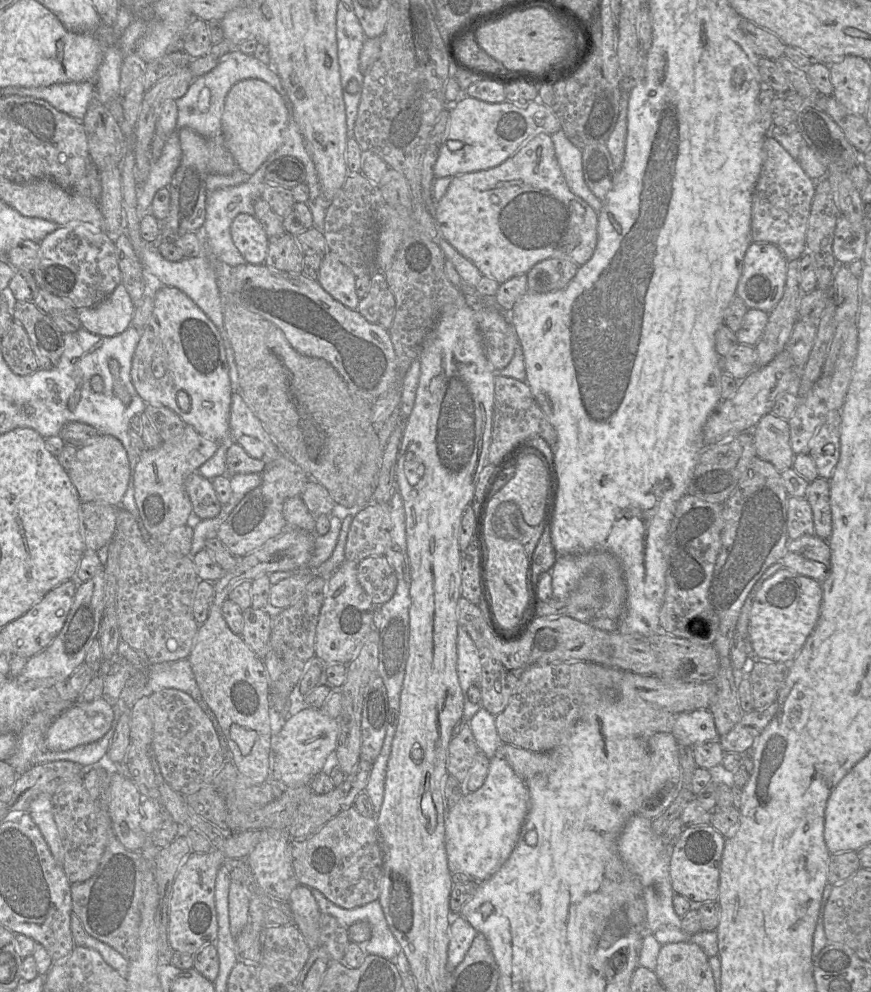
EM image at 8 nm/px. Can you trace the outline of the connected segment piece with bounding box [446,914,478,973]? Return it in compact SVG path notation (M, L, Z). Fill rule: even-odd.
M460 914L452 917L446 964L449 973L462 962L477 934L477 931Z

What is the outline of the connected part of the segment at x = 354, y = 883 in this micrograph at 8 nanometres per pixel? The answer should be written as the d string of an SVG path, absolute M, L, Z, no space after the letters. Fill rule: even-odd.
M350 806L311 836L291 839L289 853L299 884L320 891L335 905L353 909L378 900L383 852L375 816L364 817Z

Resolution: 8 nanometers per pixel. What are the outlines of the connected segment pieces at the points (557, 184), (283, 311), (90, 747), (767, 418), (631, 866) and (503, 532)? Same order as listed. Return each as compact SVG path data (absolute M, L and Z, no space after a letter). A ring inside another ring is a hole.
M540 133L530 138L515 154L497 167L453 177L444 196L436 202L436 220L442 238L468 259L483 276L494 279L498 284L502 284L517 275L527 274L537 263L550 258L568 259L581 266L592 257L598 241L598 212L570 190L559 166L551 135L546 133Z
M245 263L231 269L238 302L247 310L277 326L289 344L302 355L329 362L346 382L351 395L374 402L397 382L397 357L389 331L379 323L368 322L357 310L351 310L332 298L318 283L303 273L288 273L267 265Z
M112 722L109 731L97 742L80 745L74 749L62 752L46 750L38 753L36 763L48 763L54 761L71 761L82 768L92 768L105 762L110 741L113 738L117 722Z
M771 412L764 415L753 429L753 439L756 455L770 462L780 473L792 467L795 454L791 448L788 420L784 420Z
M639 814L632 815L626 822L617 841L621 860L628 870L639 880L646 905L646 932L650 932L660 943L688 942L698 945L708 958L718 956L718 936L716 931L699 931L688 934L682 929L681 917L673 907L675 892L670 878L670 861L674 846L669 846L663 837L652 829L652 820Z
M511 501L501 503L492 519L492 527L497 536L516 540L524 547L530 563L530 577L533 552L543 533L544 527L551 523L552 513L548 511L545 512L544 519L539 525L530 526L526 524L519 507Z

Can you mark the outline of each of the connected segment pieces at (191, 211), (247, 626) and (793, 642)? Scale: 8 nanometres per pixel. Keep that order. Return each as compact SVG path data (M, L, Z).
M187 127L180 129L178 136L182 155L179 166L168 185L169 213L163 221L160 221L160 239L163 240L174 240L188 232L201 232L206 217L207 177L211 174L229 175L239 169L234 157L223 144L222 136L206 138Z
M252 607L242 611L242 615L241 638L263 660L271 634L271 617L265 609L254 609Z
M783 567L766 579L754 598L749 618L749 634L756 657L790 663L813 632L821 610L822 584Z

